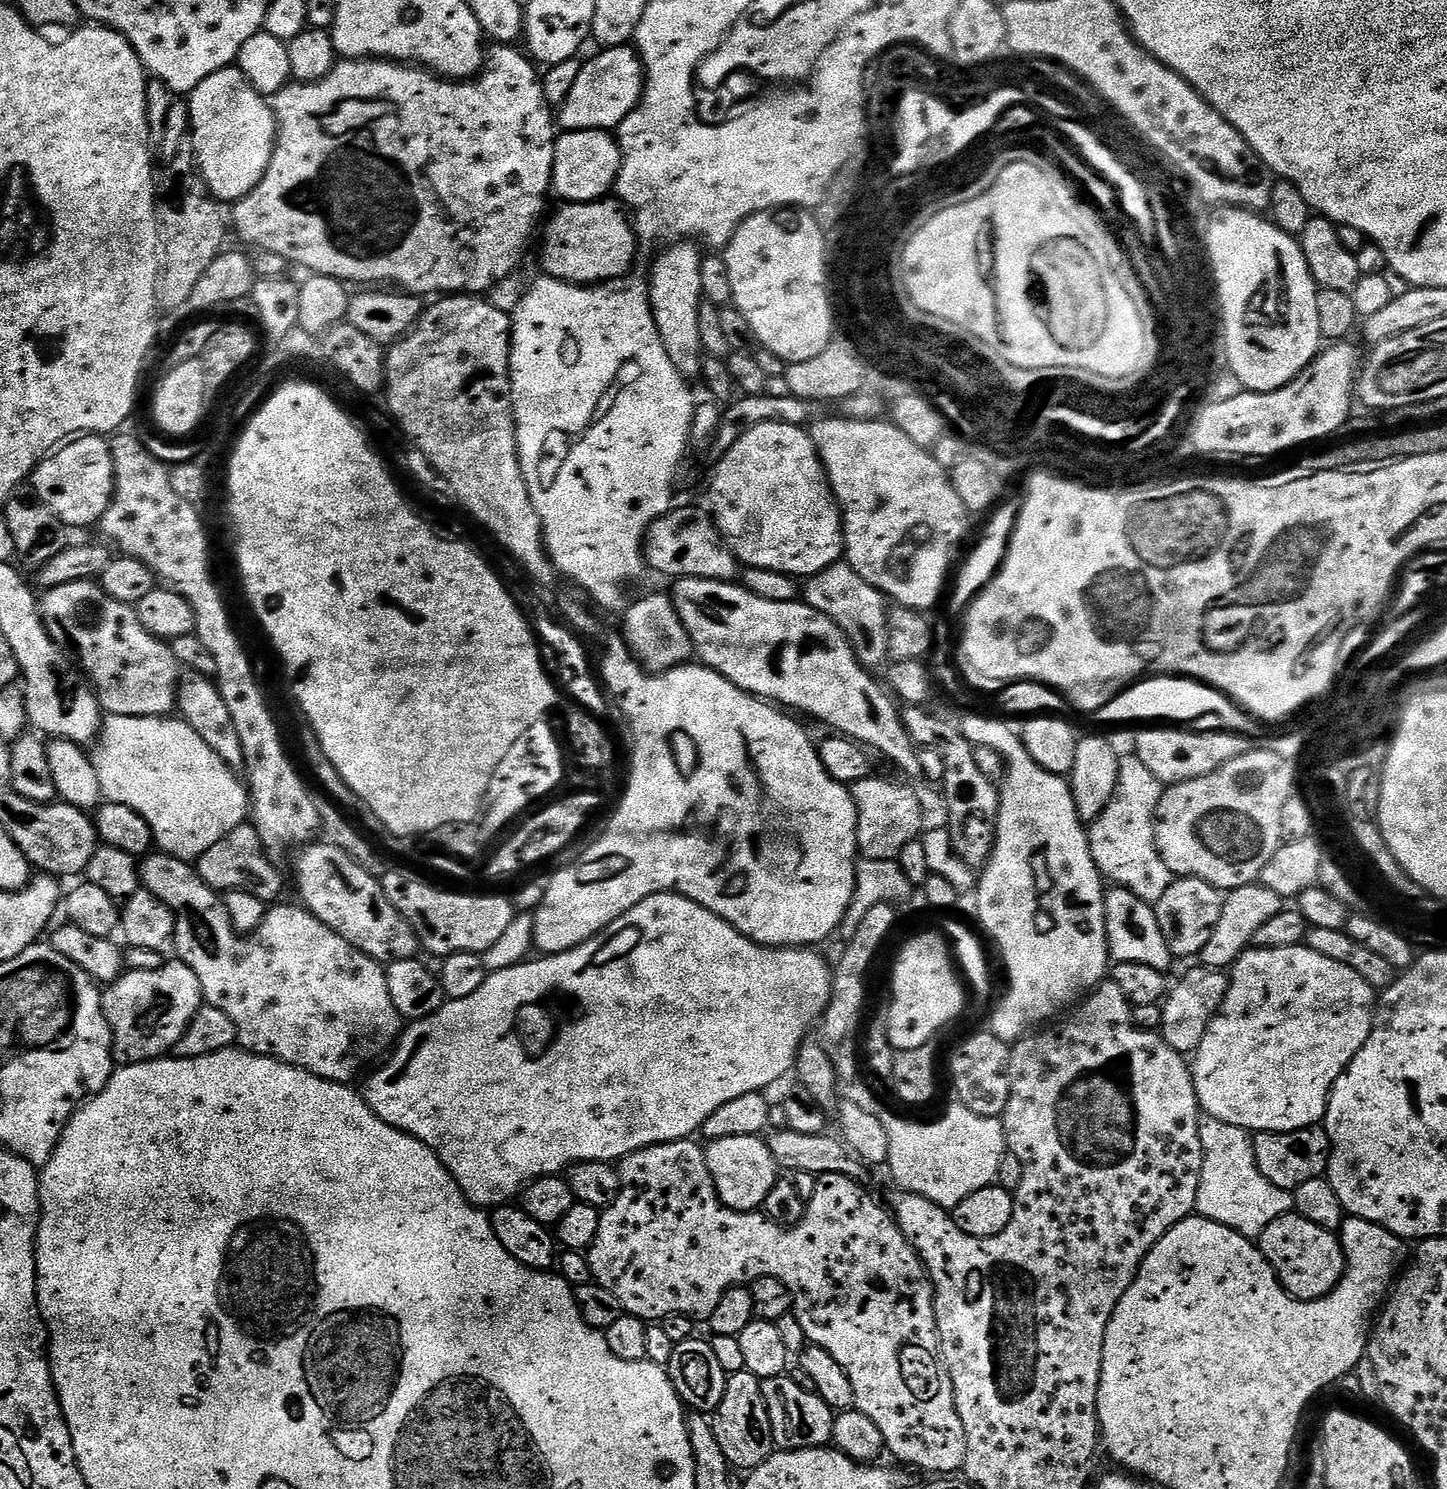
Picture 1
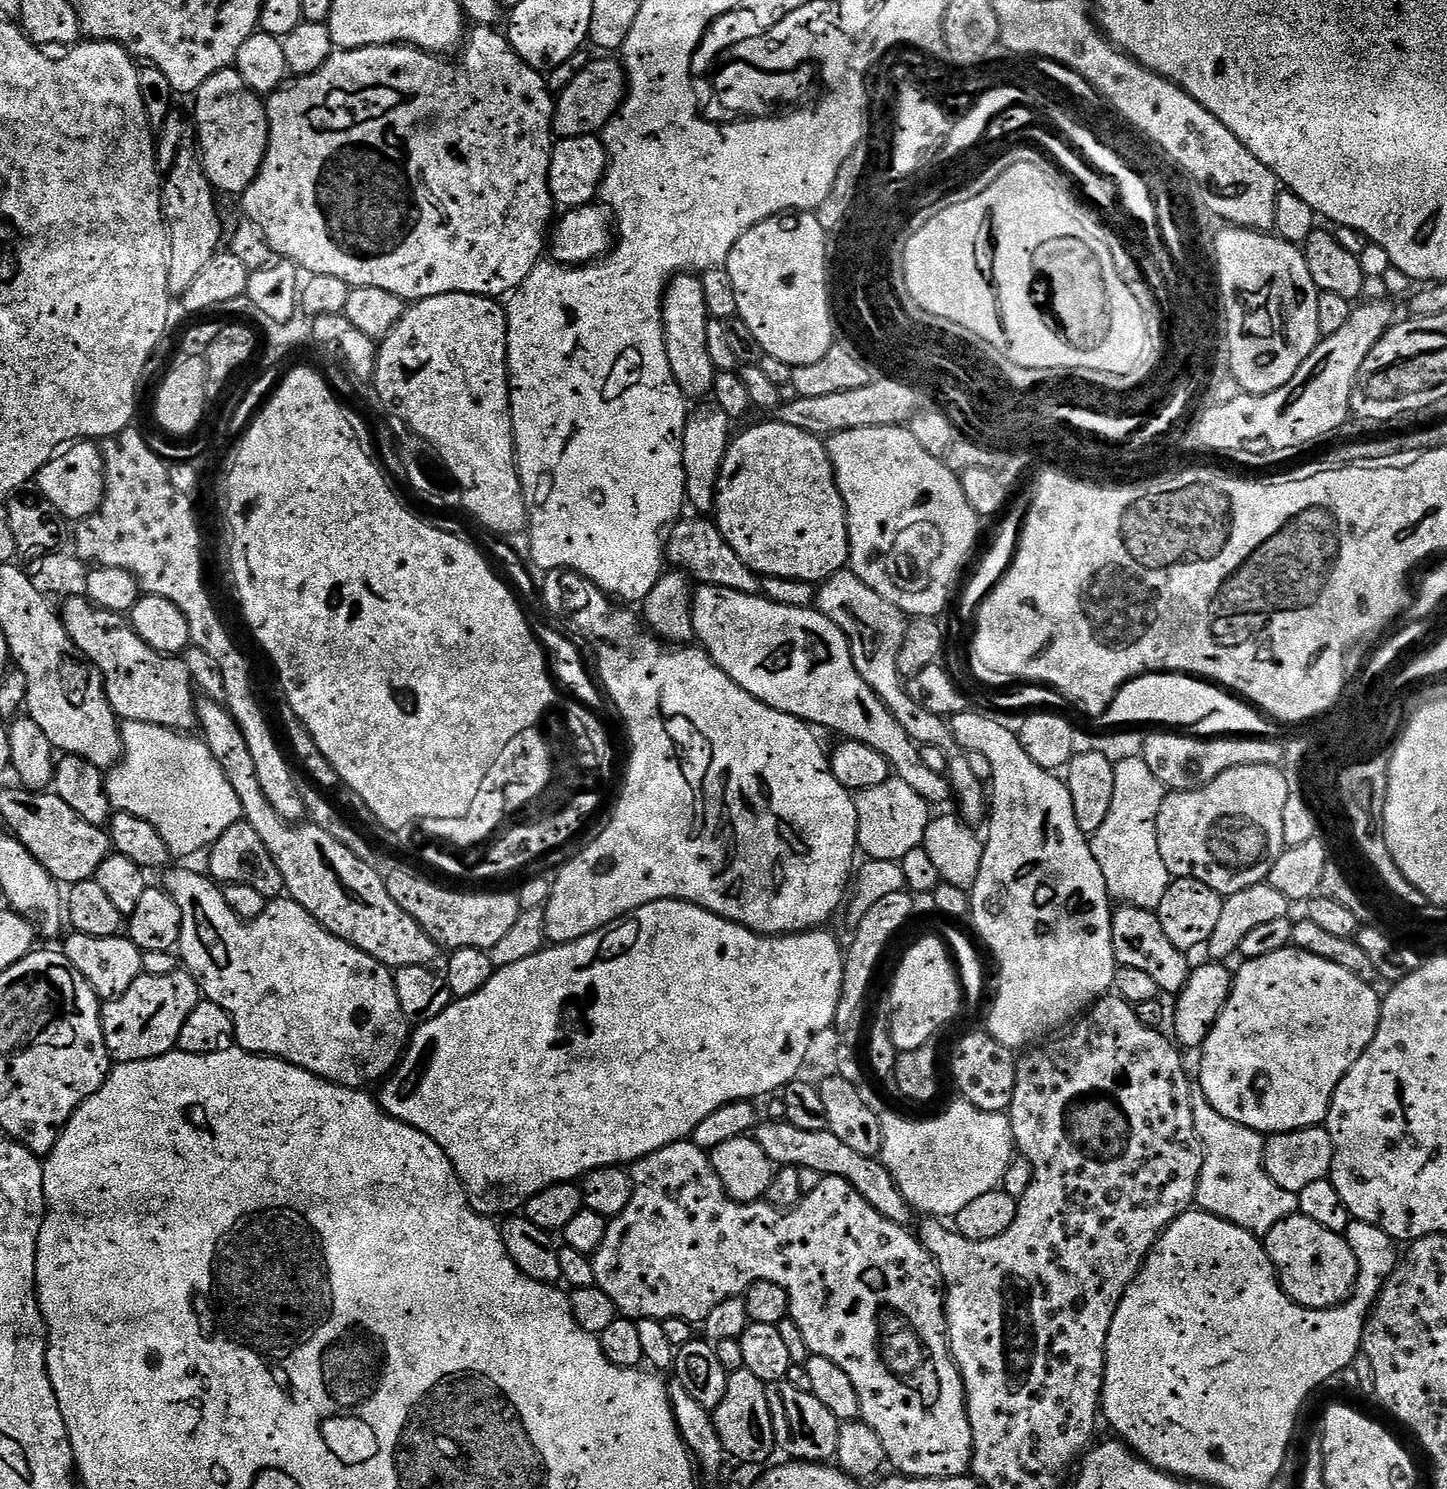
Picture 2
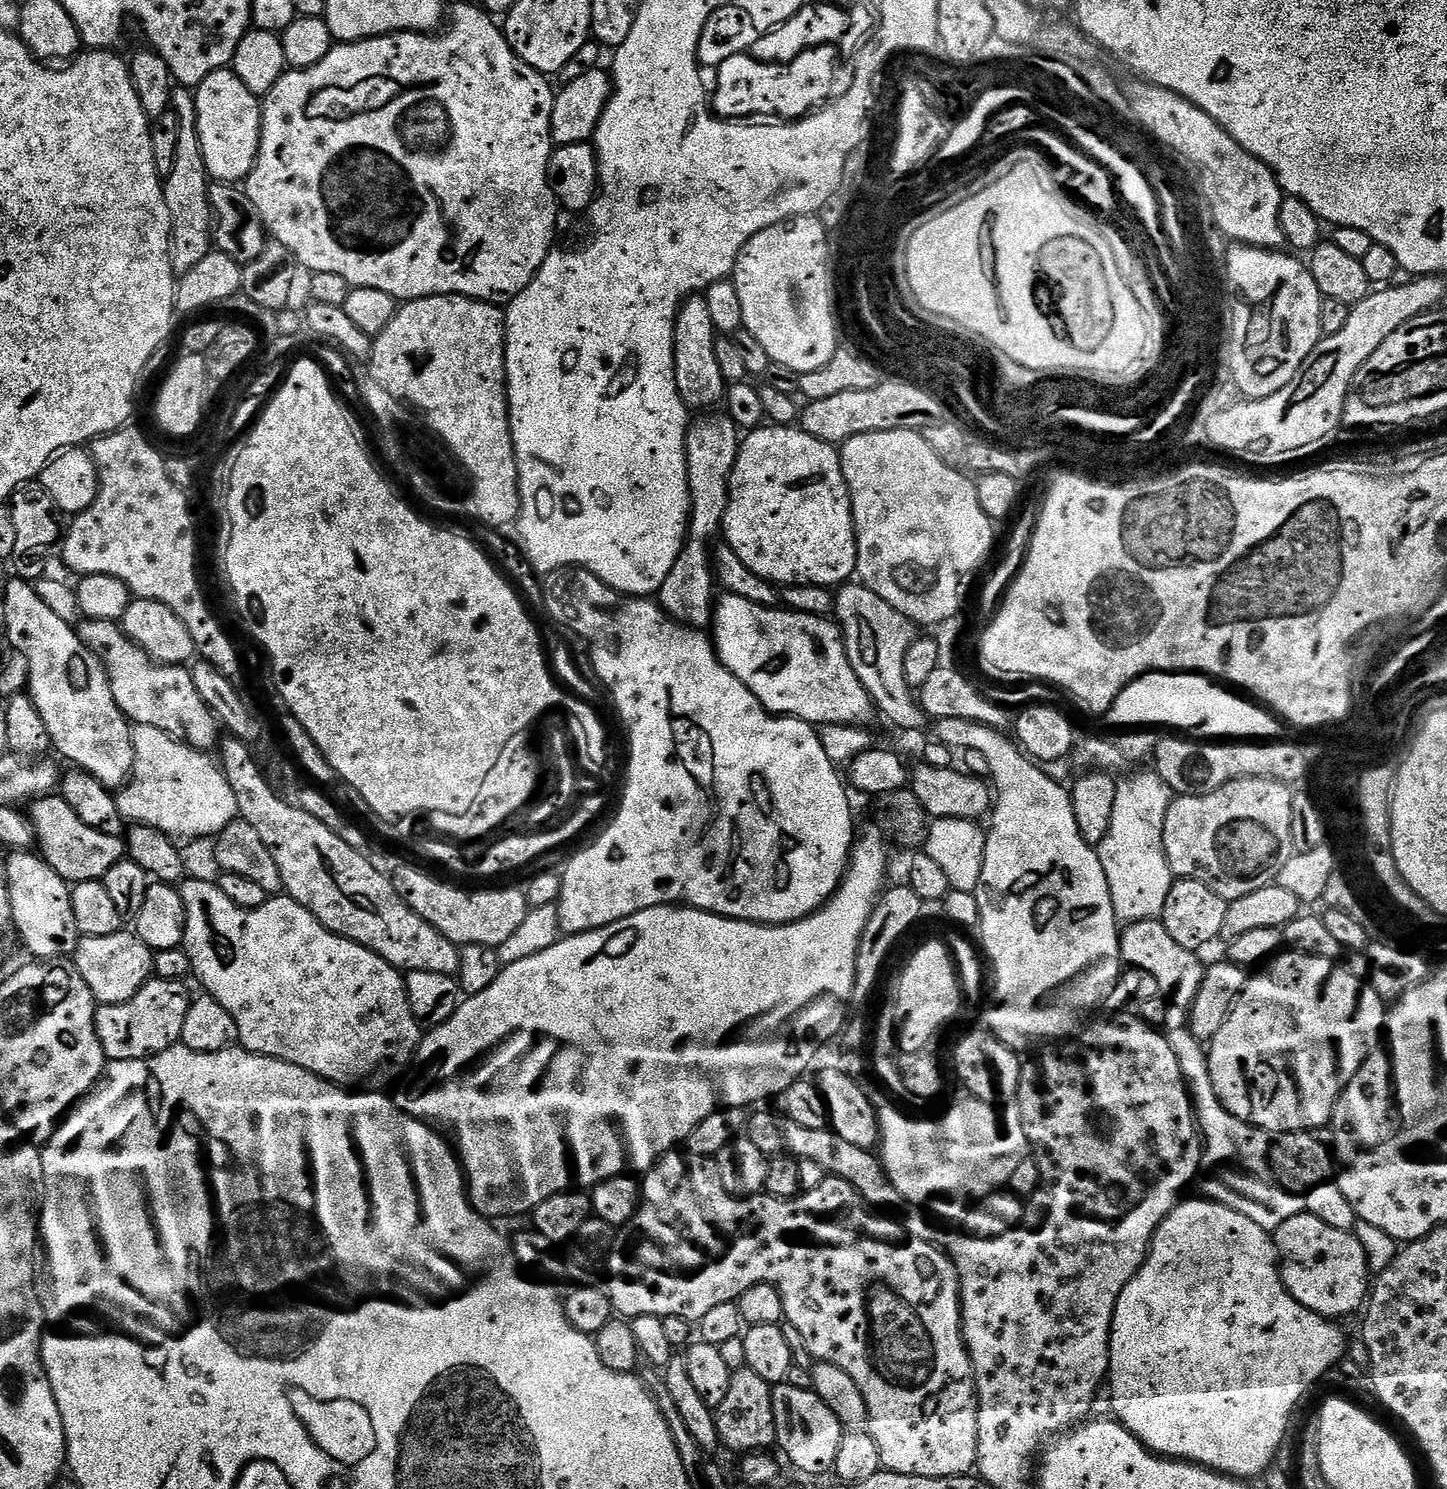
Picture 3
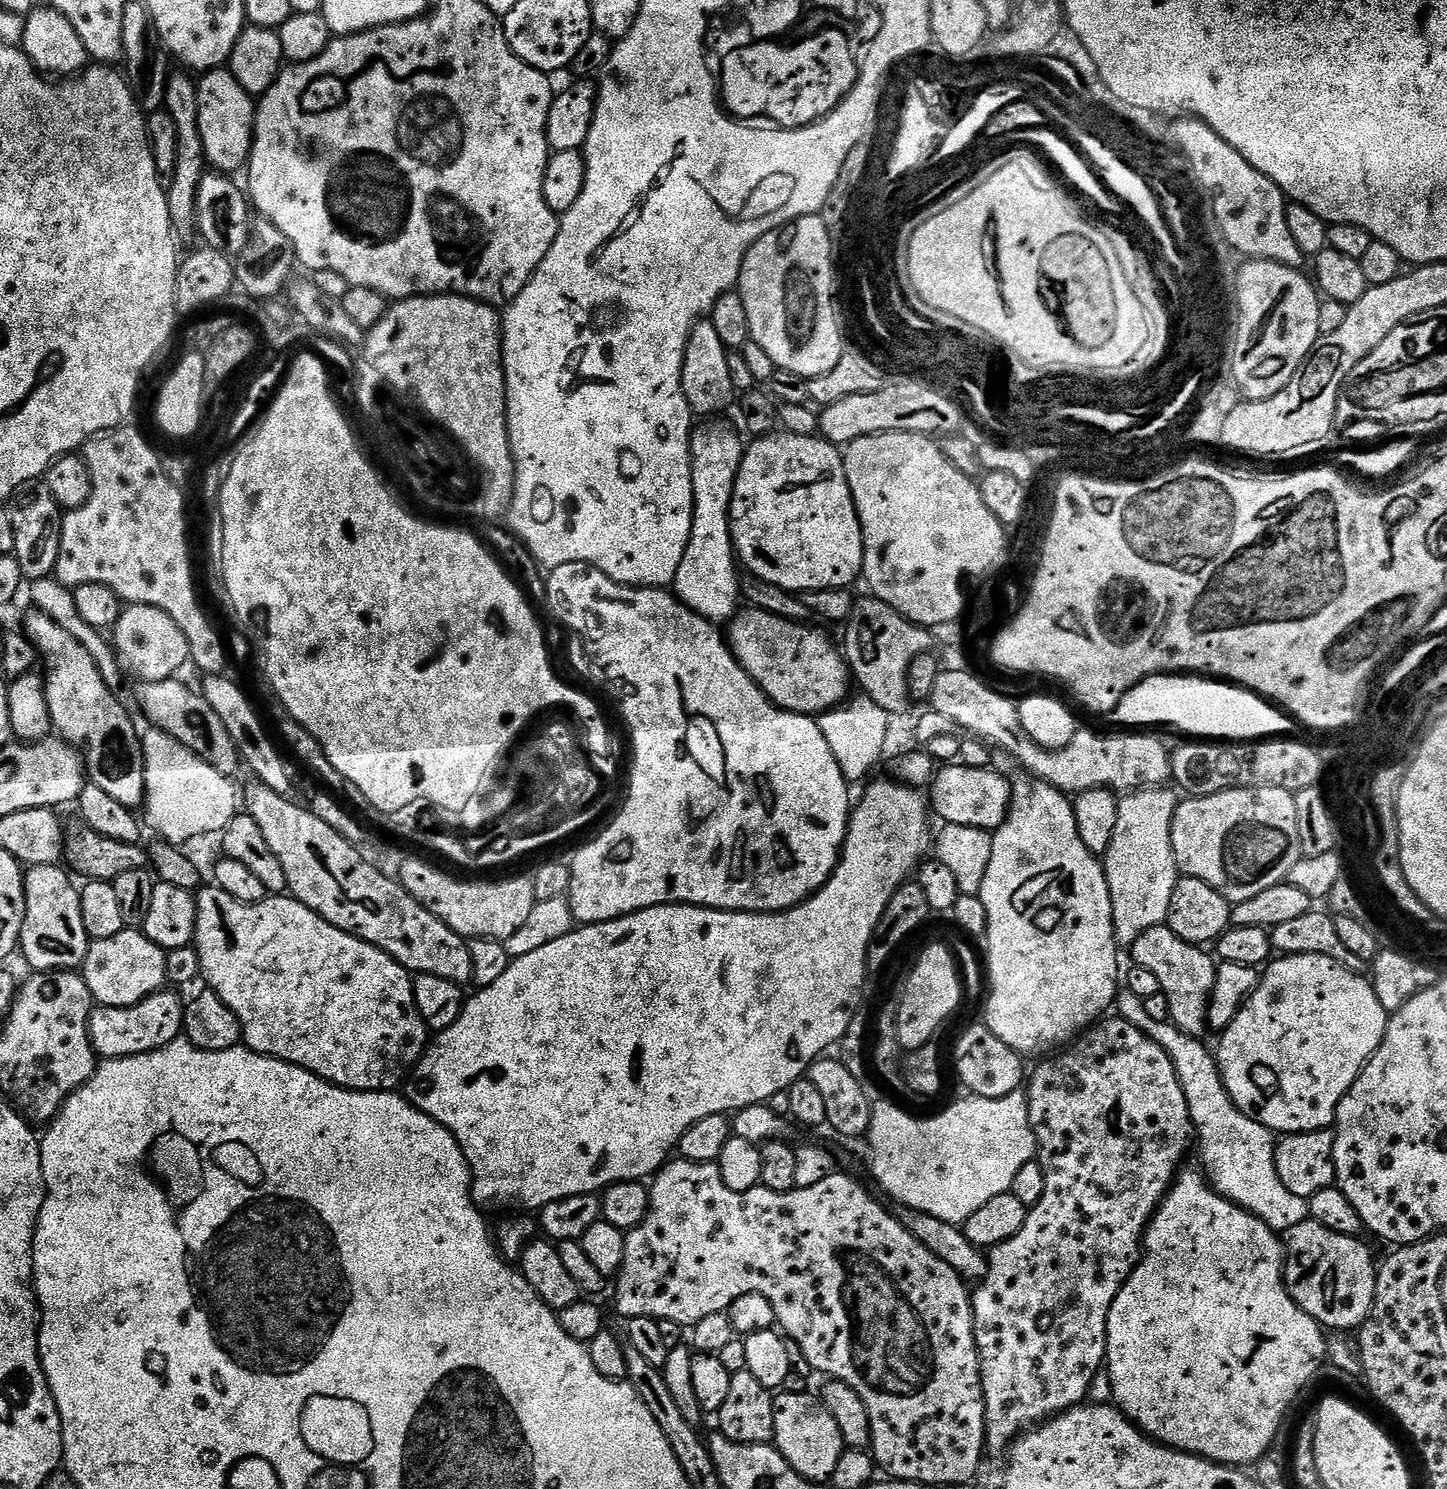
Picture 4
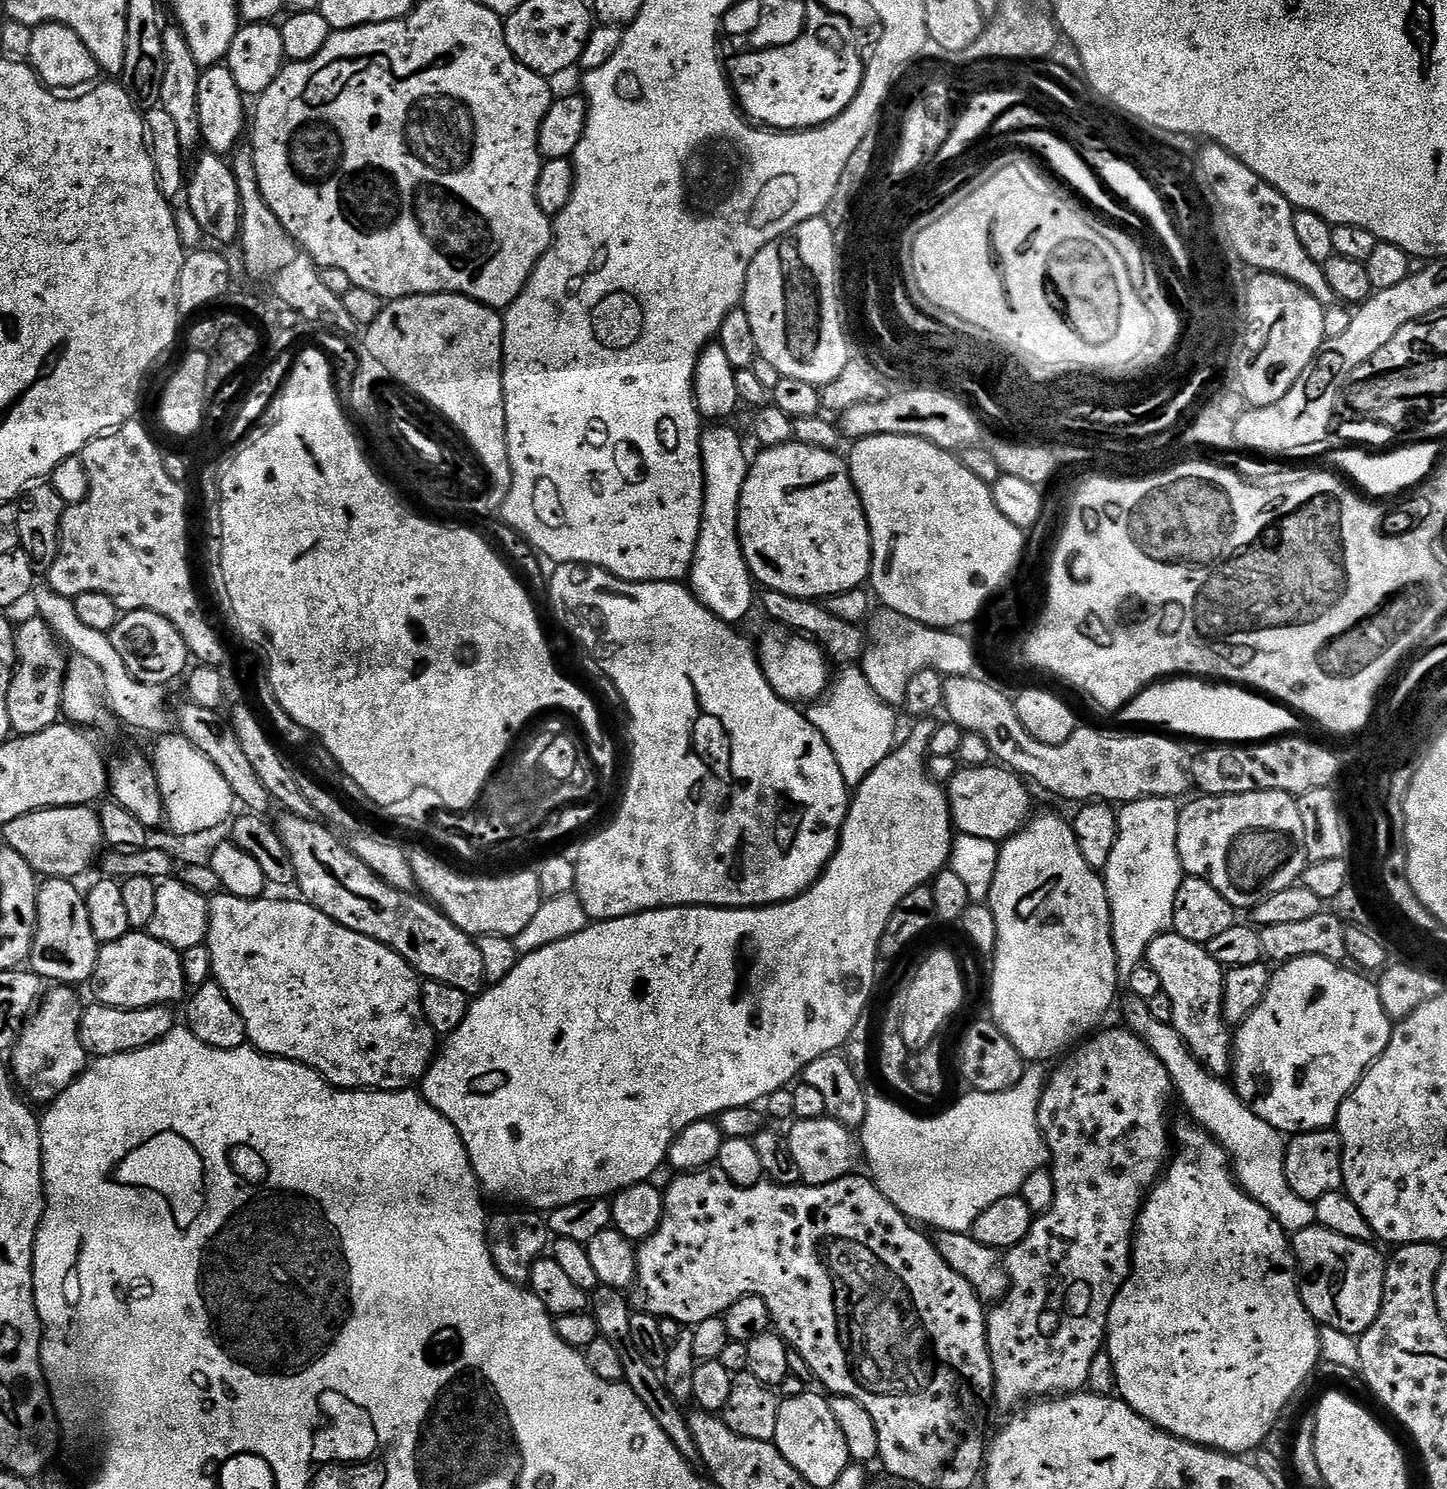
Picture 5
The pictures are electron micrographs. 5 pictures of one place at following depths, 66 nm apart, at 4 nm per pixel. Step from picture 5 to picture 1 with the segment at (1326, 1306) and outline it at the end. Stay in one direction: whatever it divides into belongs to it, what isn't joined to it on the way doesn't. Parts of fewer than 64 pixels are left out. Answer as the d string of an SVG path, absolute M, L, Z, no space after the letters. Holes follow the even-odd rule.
M1295 1211L1286 1213L1282 1218L1274 1218L1274 1222L1270 1222L1270 1226L1266 1226L1266 1230L1262 1230L1258 1237L1258 1247L1280 1279L1280 1285L1296 1300L1317 1300L1330 1294L1344 1276L1346 1261L1339 1235L1330 1230L1322 1230L1322 1226L1314 1226L1314 1222L1306 1222L1306 1218L1297 1216Z

